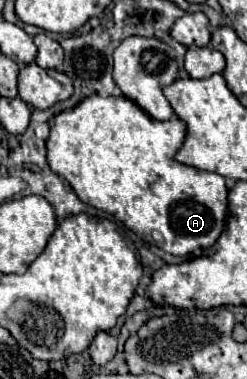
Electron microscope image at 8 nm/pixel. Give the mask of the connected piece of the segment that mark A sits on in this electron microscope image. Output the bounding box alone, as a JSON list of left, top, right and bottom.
[46,95,228,255]

